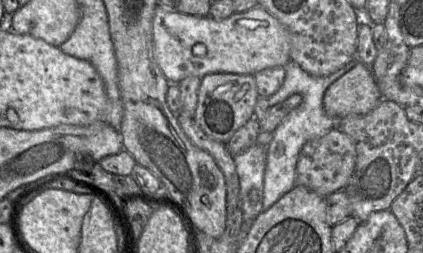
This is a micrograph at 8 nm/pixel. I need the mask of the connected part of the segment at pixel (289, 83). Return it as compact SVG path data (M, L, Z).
M357 58L353 59L343 68L323 77L310 75L292 61L285 66L286 75L284 82L276 93L267 98L269 105L275 106L281 104L293 94L300 94L303 101L273 131L272 140L267 145L267 164L264 174L262 200L263 212L270 209L283 195L290 192L297 184L296 164L304 144L310 140L326 135L330 130L337 127L338 119L328 116L324 111L323 97L328 87L352 69L357 61L360 60Z

